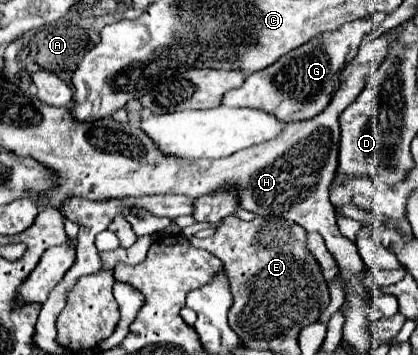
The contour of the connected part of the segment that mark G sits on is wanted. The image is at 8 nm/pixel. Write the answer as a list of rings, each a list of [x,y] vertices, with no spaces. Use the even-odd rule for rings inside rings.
[[[366,17],[360,21],[352,21],[348,25],[342,25],[332,33],[322,33],[320,37],[314,37],[312,41],[292,49],[292,53],[286,53],[284,57],[280,57],[268,69],[260,69],[260,73],[248,75],[242,87],[232,89],[222,97],[222,105],[264,109],[276,115],[284,123],[310,119],[328,105],[328,101],[332,99],[334,91],[340,85],[338,81],[340,71],[346,67],[350,59],[356,57],[362,39],[370,31],[372,31],[372,21]]]

